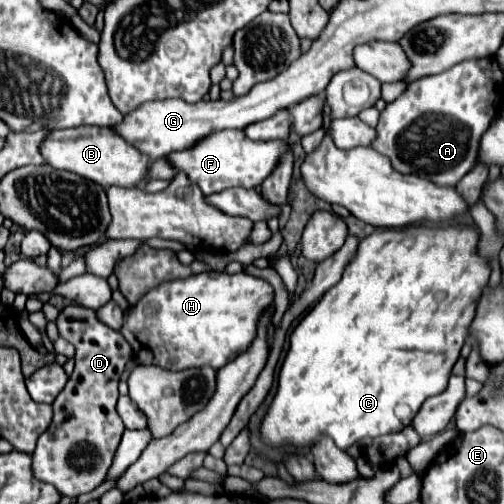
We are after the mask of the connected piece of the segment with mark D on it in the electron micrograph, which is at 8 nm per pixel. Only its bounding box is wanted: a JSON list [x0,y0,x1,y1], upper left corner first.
[33,305,133,497]

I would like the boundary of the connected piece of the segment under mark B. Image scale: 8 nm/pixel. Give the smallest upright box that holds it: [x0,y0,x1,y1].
[39,127,149,187]

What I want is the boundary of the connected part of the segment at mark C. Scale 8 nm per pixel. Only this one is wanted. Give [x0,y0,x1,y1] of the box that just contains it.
[261,225,491,447]

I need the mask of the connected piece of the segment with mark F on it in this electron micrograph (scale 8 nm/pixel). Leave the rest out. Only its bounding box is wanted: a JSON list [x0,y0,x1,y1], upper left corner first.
[165,129,285,195]

